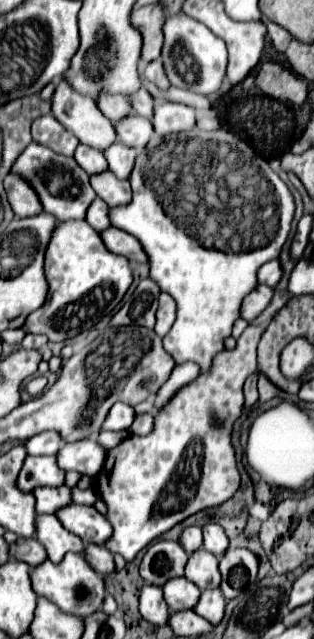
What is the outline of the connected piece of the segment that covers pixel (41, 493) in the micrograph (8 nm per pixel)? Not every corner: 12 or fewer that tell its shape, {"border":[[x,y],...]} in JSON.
{"border":[[36,487],[38,513],[66,507],[70,487]]}

